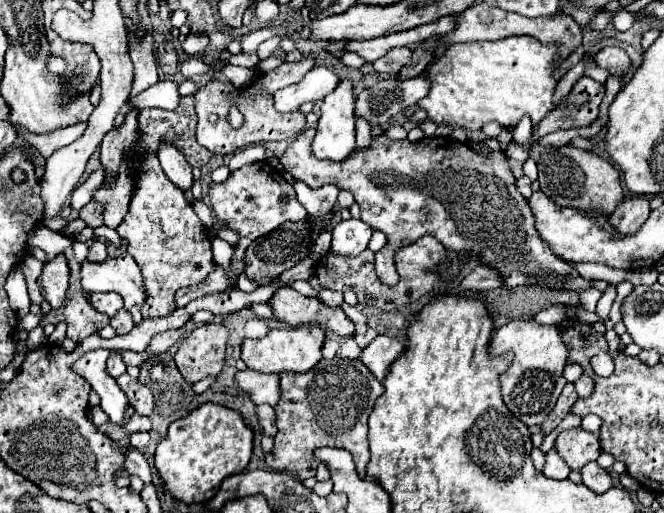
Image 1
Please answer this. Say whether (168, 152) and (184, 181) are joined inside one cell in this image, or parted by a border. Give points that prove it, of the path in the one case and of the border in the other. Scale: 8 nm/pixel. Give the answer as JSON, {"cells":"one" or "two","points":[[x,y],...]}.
{"cells":"one","points":[[176,167]]}

